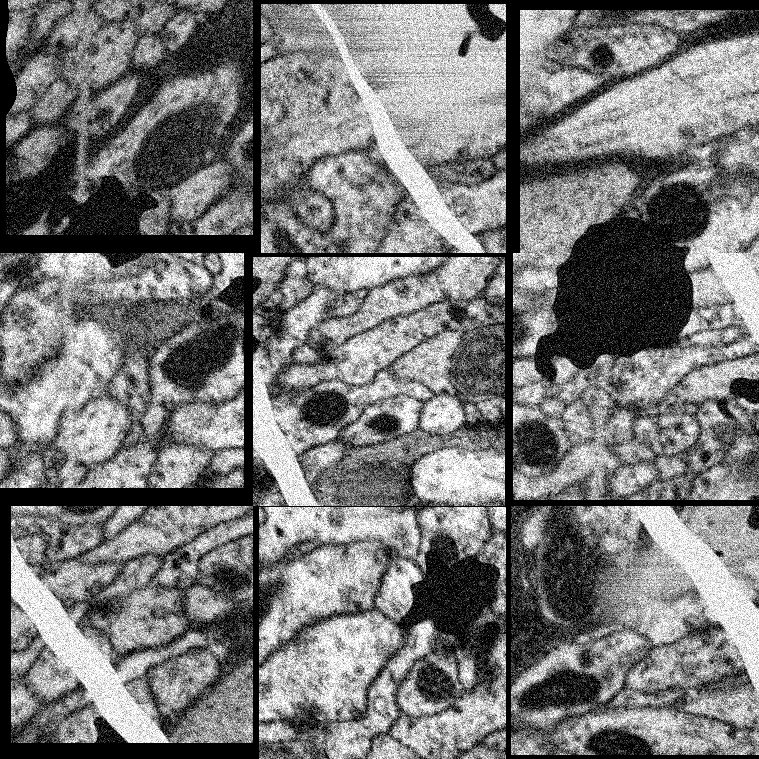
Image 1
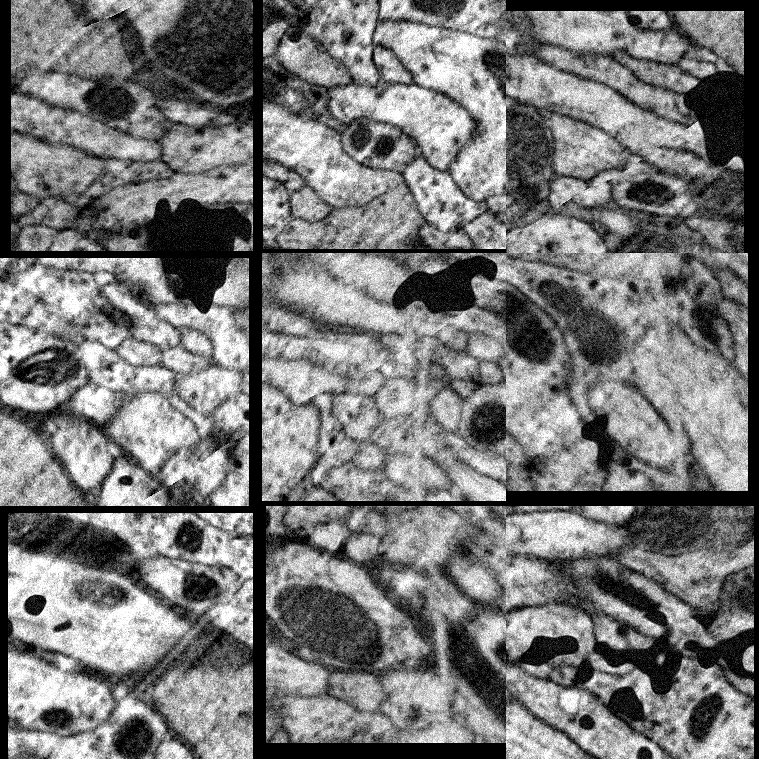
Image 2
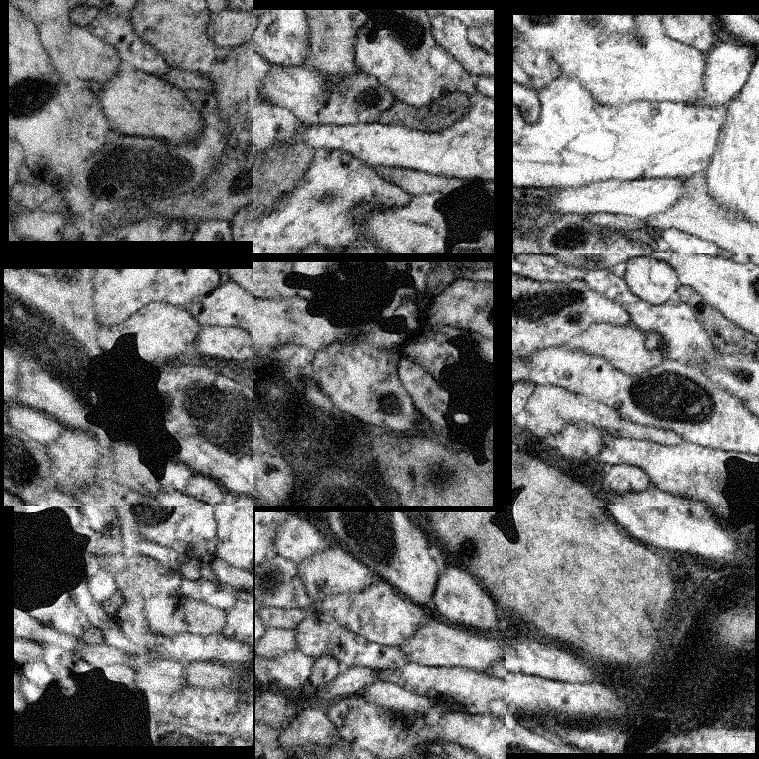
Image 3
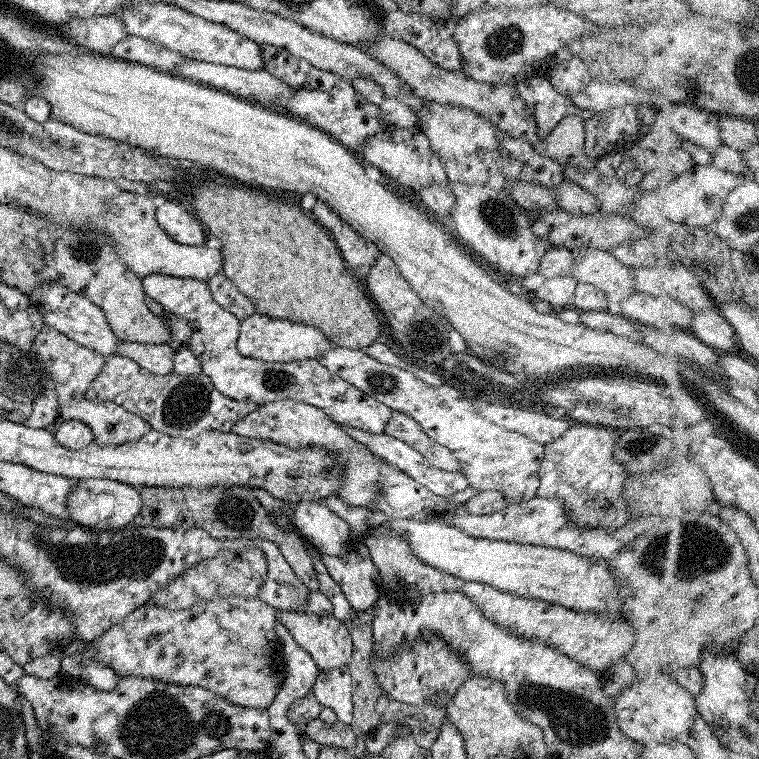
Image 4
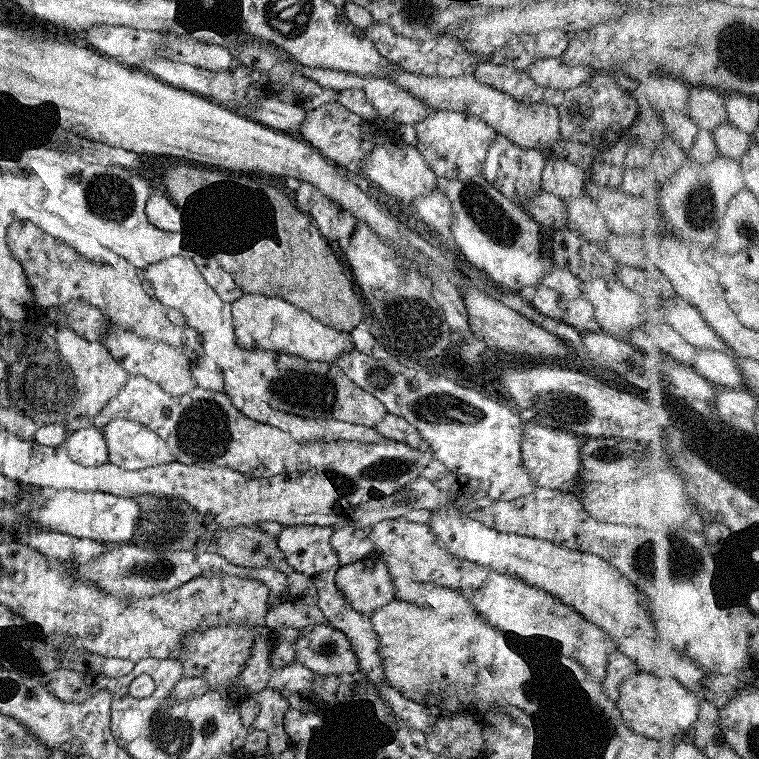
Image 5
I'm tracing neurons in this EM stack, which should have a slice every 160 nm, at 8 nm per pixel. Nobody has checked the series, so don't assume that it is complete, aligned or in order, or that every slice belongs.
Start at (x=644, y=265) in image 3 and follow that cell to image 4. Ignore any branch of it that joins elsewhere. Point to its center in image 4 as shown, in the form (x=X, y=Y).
(x=76, y=435)

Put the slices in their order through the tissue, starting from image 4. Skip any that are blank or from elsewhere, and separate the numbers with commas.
4, 5, 1, 2, 3

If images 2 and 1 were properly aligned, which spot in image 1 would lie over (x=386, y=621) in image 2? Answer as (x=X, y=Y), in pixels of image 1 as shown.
(x=131, y=140)

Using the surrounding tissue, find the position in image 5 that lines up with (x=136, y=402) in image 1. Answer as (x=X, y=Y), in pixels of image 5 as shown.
(x=597, y=666)

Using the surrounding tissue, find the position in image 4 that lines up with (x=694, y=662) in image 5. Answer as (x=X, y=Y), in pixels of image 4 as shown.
(x=684, y=657)

